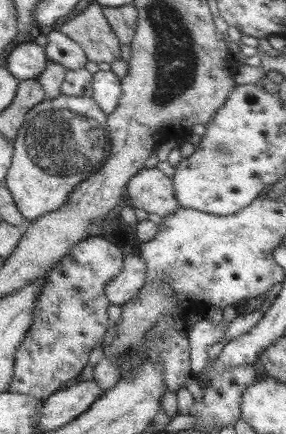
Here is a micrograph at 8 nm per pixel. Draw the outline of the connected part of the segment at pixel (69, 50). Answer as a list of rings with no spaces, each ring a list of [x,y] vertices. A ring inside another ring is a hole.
[[[60,30],[47,35],[48,44],[44,47],[48,60],[65,66],[67,70],[76,70],[88,62],[82,47]]]

